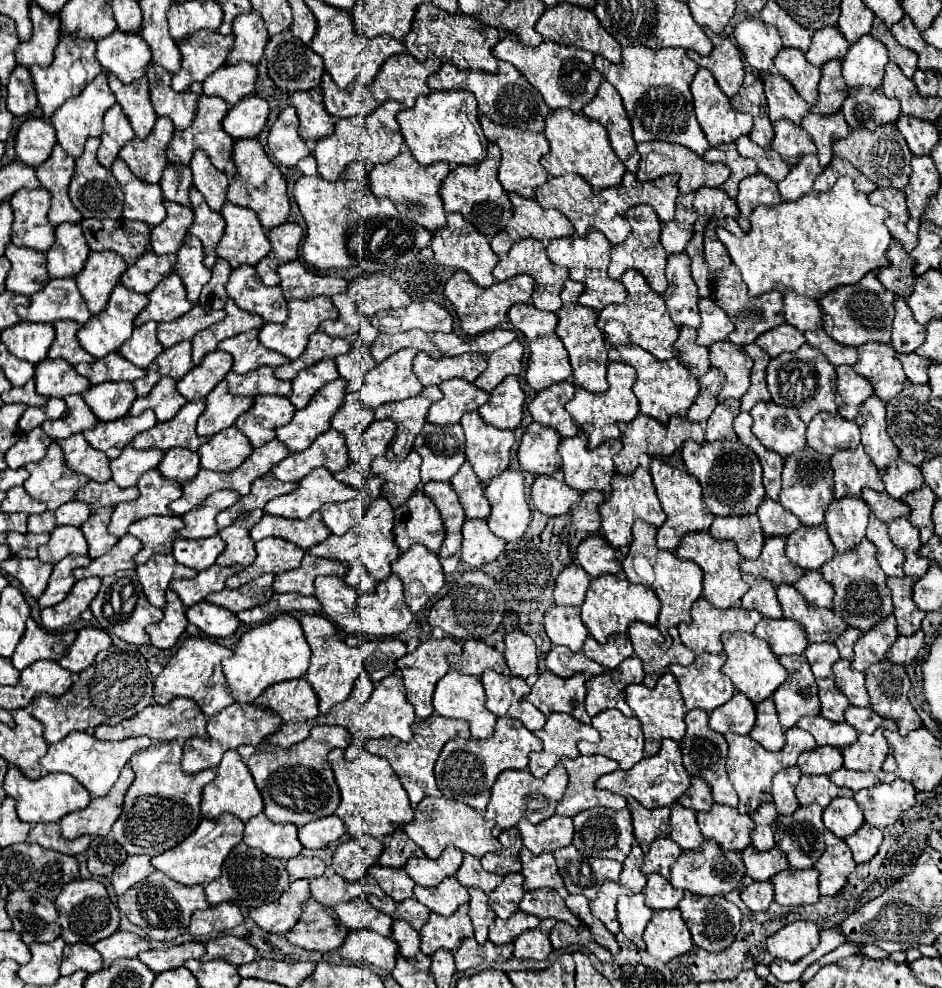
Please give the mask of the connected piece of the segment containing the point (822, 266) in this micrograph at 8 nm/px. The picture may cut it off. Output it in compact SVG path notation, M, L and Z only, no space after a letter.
M840 178L832 190L818 194L810 192L794 202L780 202L778 206L756 206L752 210L752 230L742 238L718 228L718 240L728 248L732 262L740 268L742 280L748 286L748 294L760 296L766 292L796 292L814 300L820 300L828 290L836 286L856 284L864 274L888 266L886 250L892 242L890 230L886 228L888 210L880 206L870 206L866 194L858 192L852 178Z

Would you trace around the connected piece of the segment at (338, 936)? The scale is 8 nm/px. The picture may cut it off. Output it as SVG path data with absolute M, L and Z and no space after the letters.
M310 898L302 906L302 916L298 924L286 934L286 938L304 950L330 952L342 946L348 936L348 928L336 918L336 912L328 906L318 904Z

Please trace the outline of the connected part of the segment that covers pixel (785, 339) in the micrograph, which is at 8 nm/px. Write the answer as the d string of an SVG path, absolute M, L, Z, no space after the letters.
M788 324L776 326L764 334L760 334L760 338L756 338L756 344L766 350L772 358L776 358L782 352L794 352L798 350L802 344L806 342L804 334Z

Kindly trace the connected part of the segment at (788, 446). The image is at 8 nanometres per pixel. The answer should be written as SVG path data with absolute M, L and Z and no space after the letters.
M760 402L750 414L754 418L752 432L768 450L788 458L792 452L806 446L806 424L798 418L794 408Z

